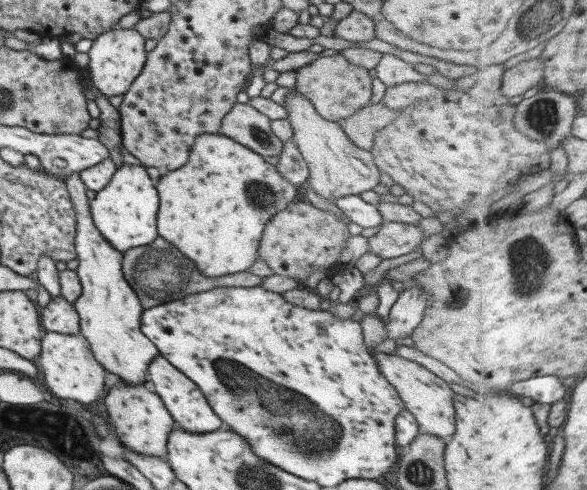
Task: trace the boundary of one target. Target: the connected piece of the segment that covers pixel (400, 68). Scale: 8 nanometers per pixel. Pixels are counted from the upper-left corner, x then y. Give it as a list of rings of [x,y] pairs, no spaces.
[[[382,54],[374,66],[374,70],[374,77],[378,78],[386,87],[423,79],[423,75],[417,73],[411,63],[401,60],[393,54]]]

